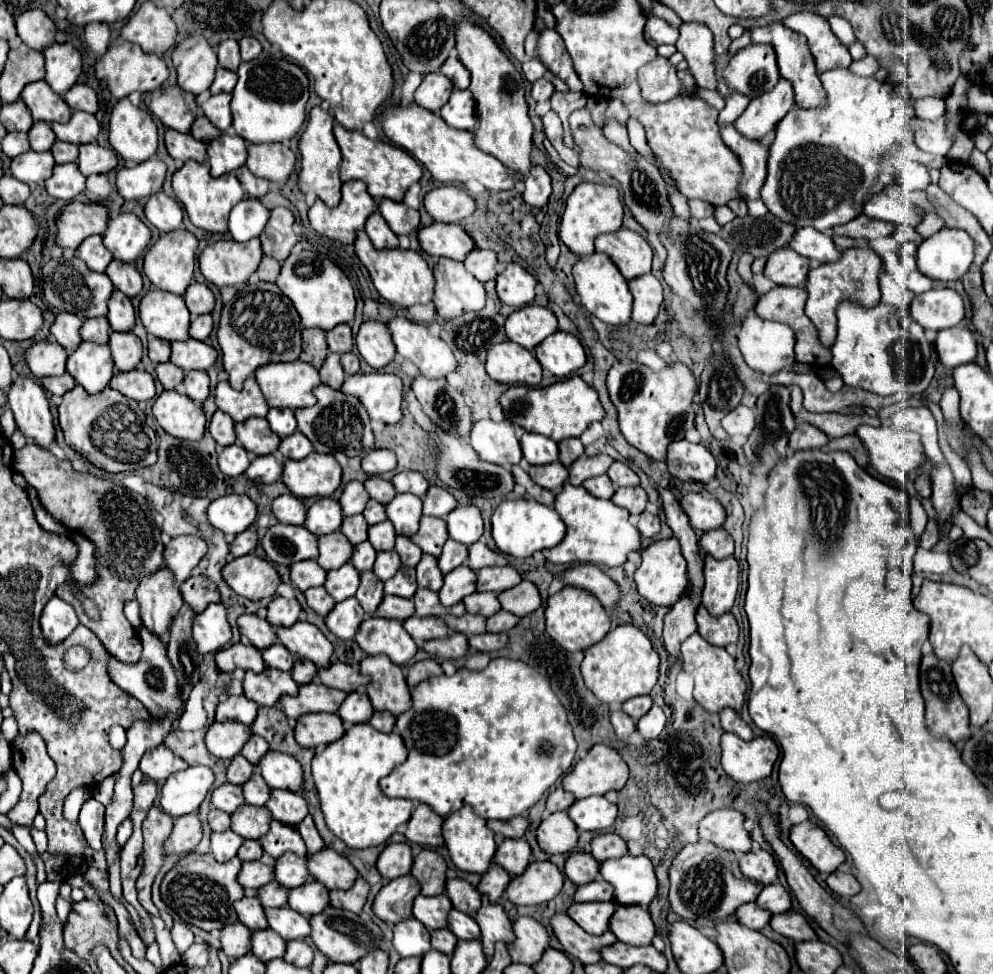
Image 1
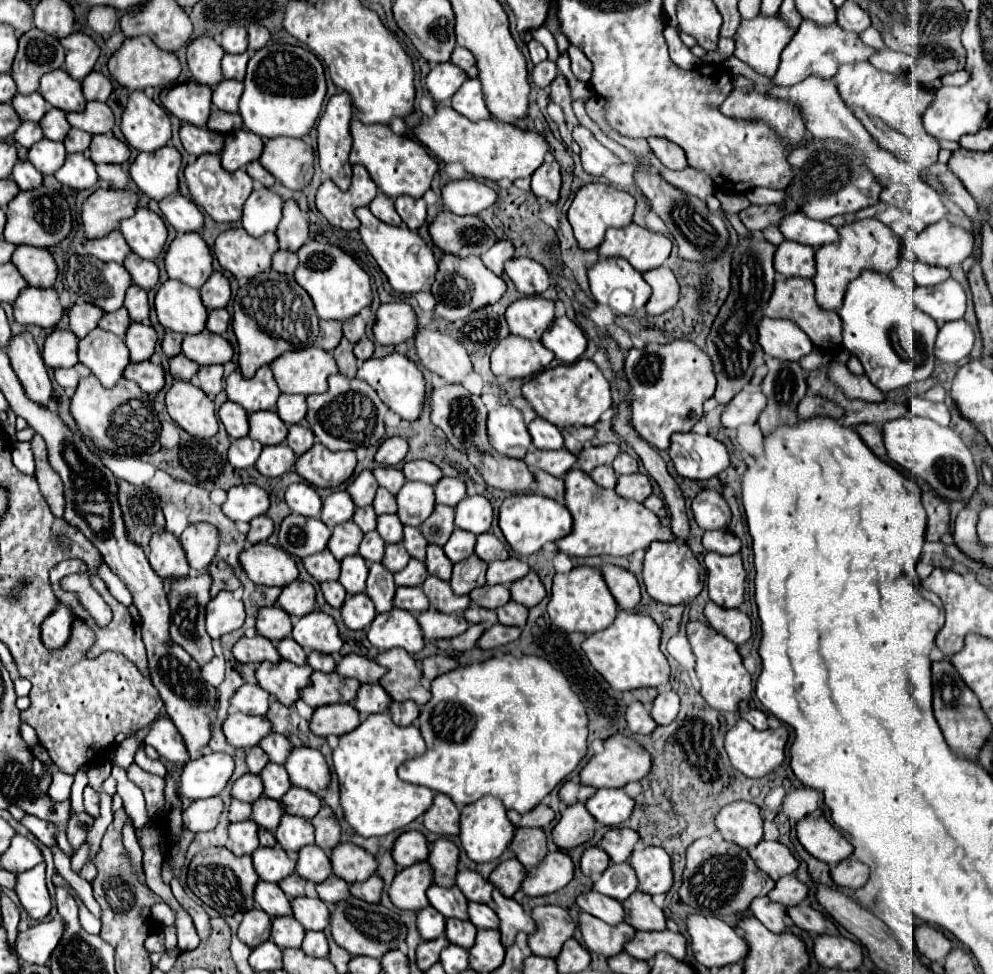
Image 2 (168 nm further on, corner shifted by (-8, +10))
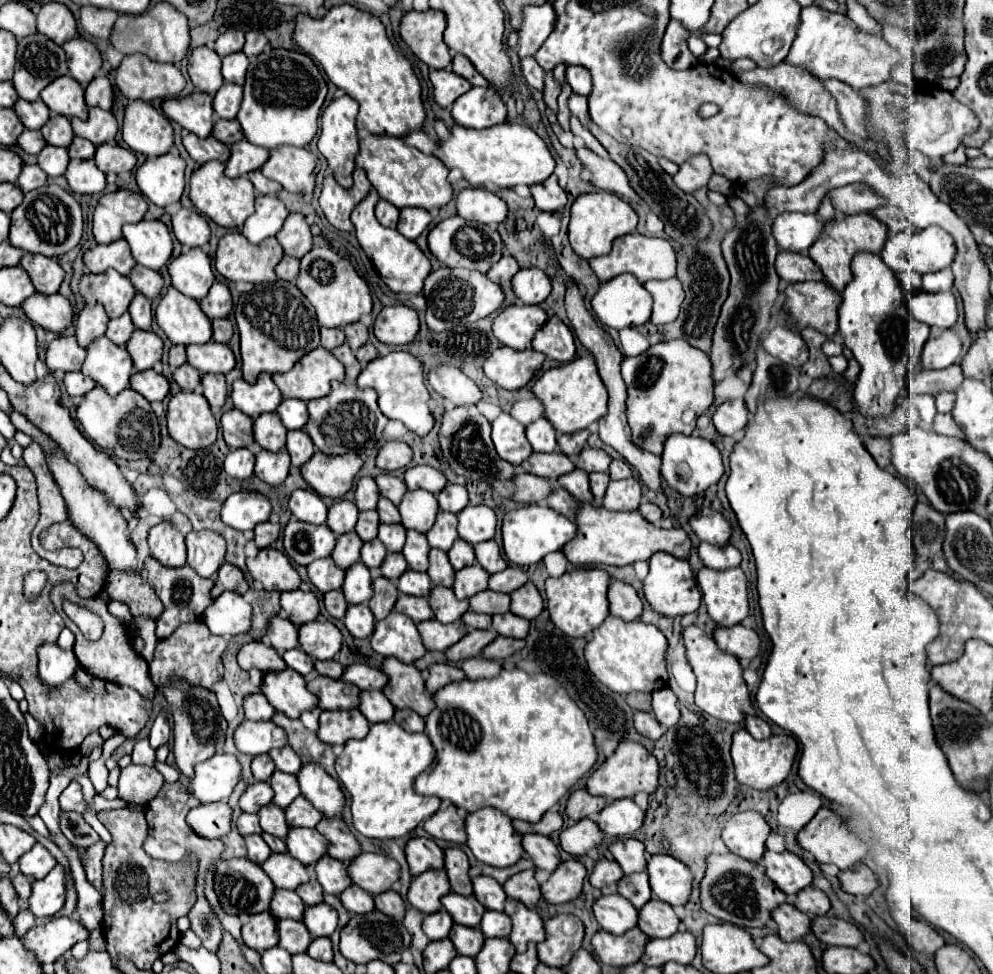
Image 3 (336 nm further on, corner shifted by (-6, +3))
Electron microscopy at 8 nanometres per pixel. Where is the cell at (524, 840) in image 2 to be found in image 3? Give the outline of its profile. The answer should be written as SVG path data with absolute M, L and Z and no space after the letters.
M525 834L523 836L523 848L525 848L525 854L533 860L535 868L539 868L539 870L553 872L557 868L557 864L561 862L557 844L553 844L547 836Z

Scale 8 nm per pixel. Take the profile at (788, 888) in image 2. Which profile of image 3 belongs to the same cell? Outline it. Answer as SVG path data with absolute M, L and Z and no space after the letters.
M807 886L801 892L797 892L793 906L805 912L807 916L823 916L829 912L829 898L821 890Z

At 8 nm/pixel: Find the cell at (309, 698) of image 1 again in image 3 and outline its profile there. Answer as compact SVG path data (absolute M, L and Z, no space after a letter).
M317 676L307 682L307 688L319 698L317 706L321 710L351 710L359 706L359 688L343 680Z

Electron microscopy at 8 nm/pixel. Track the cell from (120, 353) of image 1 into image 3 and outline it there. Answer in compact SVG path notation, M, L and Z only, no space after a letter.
M135 330L127 342L127 350L129 350L129 356L133 360L133 366L137 370L153 368L153 364L161 360L161 354L163 354L161 344L163 342L155 332Z

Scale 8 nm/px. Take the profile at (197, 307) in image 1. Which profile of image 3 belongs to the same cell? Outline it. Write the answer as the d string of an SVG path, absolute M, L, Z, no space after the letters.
M215 282L209 290L209 294L199 302L201 310L207 314L207 318L215 320L215 318L225 318L231 312L231 294L229 288L221 282Z

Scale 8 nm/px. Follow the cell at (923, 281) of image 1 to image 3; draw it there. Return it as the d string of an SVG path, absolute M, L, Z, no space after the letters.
M951 268L925 274L923 282L921 282L921 290L925 290L925 292L939 292L939 290L951 290L951 288L953 288Z

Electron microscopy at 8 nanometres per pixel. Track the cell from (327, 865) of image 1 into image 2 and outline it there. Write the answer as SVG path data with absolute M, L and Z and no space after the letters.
M339 843L331 851L331 863L333 873L347 883L367 881L373 873L377 873L377 859L353 843Z

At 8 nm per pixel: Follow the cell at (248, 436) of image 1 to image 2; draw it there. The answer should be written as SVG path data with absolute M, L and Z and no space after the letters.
M255 411L249 415L249 437L259 441L261 445L275 445L283 443L289 429L281 421L281 417L275 411Z

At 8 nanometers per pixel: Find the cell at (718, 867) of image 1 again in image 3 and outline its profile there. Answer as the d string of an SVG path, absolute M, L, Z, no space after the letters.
M709 854L705 858L705 876L699 882L699 902L707 914L739 928L763 928L771 920L769 912L785 900L787 896L765 876L761 864L735 854Z

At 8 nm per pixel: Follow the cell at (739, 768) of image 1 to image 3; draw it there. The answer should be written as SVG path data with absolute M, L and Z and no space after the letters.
M741 728L733 734L731 756L733 756L733 764L735 764L735 776L741 784L747 784L755 790L769 790L771 786L781 784L791 772L795 754L797 754L797 742L789 734L769 736L765 740L755 740L745 728Z

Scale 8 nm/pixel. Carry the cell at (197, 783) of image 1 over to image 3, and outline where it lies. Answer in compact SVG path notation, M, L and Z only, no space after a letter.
M215 754L213 758L197 764L189 790L201 804L219 802L229 798L235 784L239 782L239 776L241 766L235 756Z

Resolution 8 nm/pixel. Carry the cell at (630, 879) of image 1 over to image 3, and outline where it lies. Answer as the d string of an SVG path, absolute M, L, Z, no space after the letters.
M667 854L649 856L647 874L653 898L671 906L683 906L691 892L691 872L685 864Z

